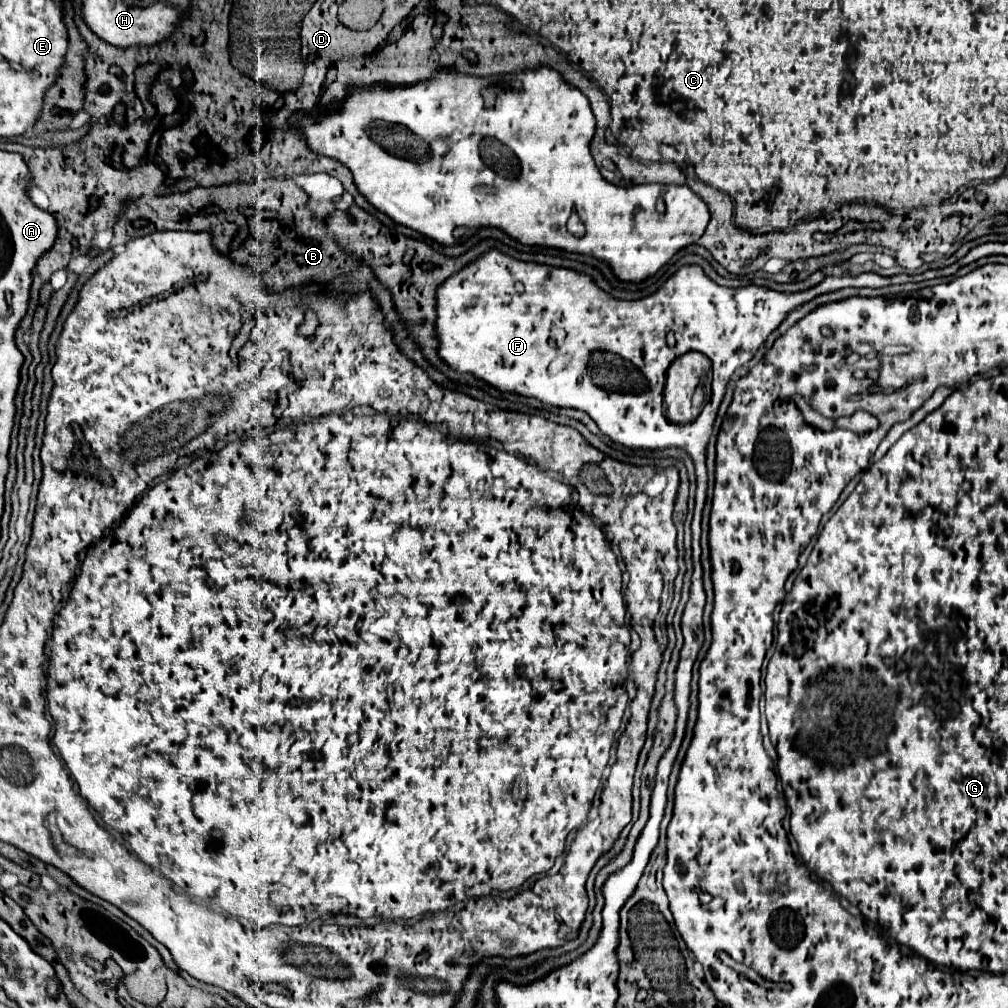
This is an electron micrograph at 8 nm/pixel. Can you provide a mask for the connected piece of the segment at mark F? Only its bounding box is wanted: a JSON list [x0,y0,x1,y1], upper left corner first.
[435,247,949,535]

